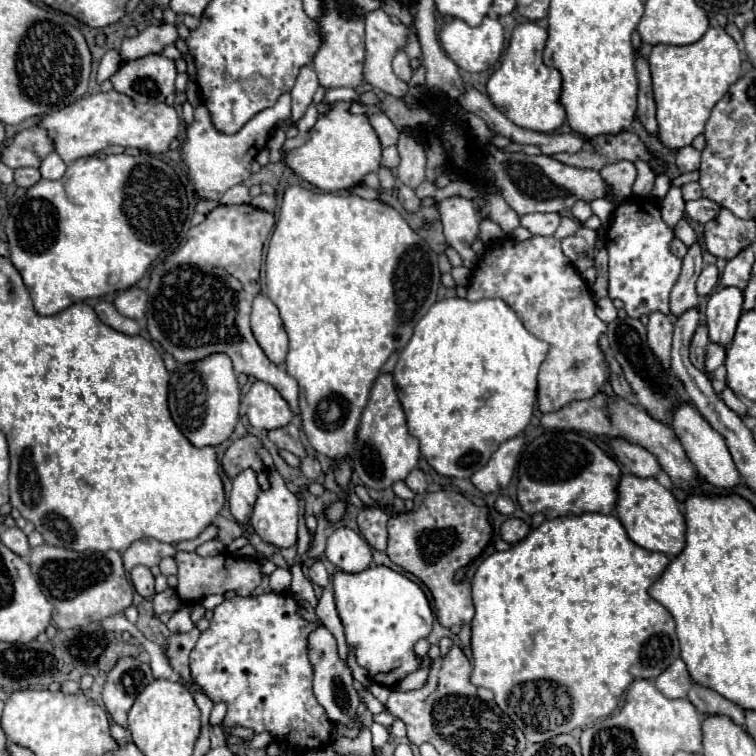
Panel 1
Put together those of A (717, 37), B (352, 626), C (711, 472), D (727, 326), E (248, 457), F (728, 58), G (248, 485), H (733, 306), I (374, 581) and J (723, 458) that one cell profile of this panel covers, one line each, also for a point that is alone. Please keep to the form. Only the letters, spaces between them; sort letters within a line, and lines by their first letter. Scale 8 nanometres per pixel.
A F
B I
C J
D H
E
G

